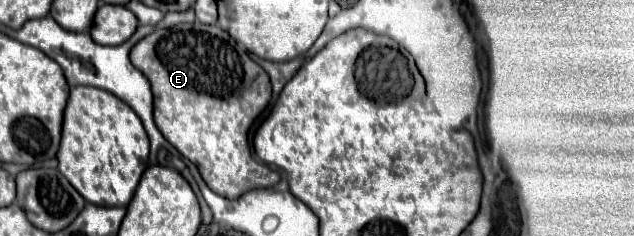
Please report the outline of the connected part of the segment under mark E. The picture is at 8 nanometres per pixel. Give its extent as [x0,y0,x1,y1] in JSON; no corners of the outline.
[129,23,281,199]

